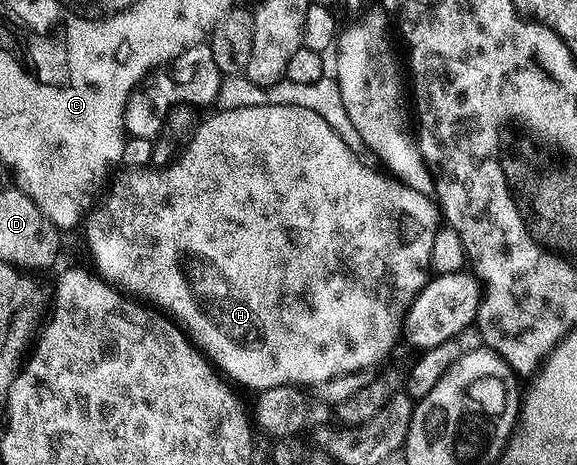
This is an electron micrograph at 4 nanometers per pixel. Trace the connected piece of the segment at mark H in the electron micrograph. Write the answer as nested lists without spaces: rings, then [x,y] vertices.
[[[234,106],[211,118],[203,117],[190,141],[167,166],[126,170],[109,183],[104,197],[84,222],[86,246],[94,257],[93,269],[111,286],[177,322],[186,331],[186,337],[231,383],[247,386],[253,392],[277,386],[310,388],[330,377],[377,367],[382,364],[377,362],[393,352],[398,338],[400,342],[410,305],[432,277],[430,261],[438,238],[440,207],[431,195],[416,192],[389,173],[373,170],[368,163],[361,162],[354,149],[319,114],[299,106]]]

